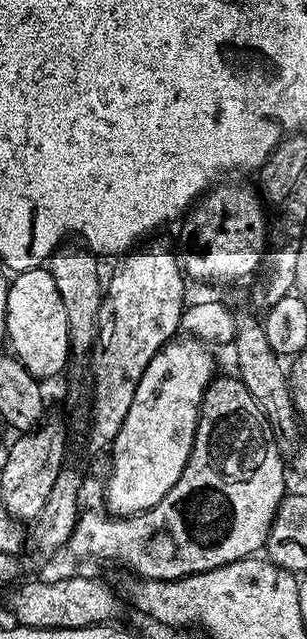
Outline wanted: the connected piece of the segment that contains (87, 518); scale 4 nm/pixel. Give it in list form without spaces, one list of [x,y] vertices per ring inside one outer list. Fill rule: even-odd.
[[[213,377],[200,405],[200,419],[186,468],[178,484],[154,504],[154,508],[131,516],[113,516],[100,510],[85,509],[74,524],[66,550],[76,558],[93,558],[96,562],[117,562],[125,571],[141,578],[169,582],[191,574],[222,568],[231,562],[259,555],[267,547],[268,533],[286,493],[284,462],[278,444],[268,427],[262,408],[250,396],[239,377]]]

